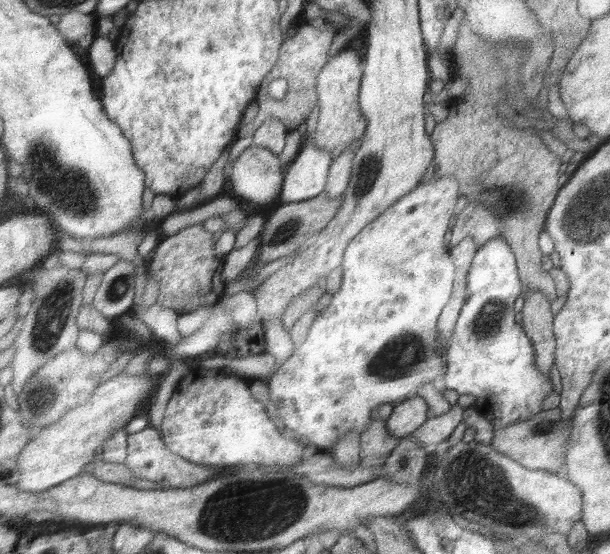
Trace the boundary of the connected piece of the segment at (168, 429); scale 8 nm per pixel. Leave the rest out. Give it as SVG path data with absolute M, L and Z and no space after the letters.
M200 366L192 369L176 388L163 421L163 436L167 445L180 456L194 463L213 467L237 467L256 464L259 468L294 467L304 462L309 448L302 440L291 433L283 433L272 416L268 414L266 404L252 390L252 379L228 372L226 369Z

